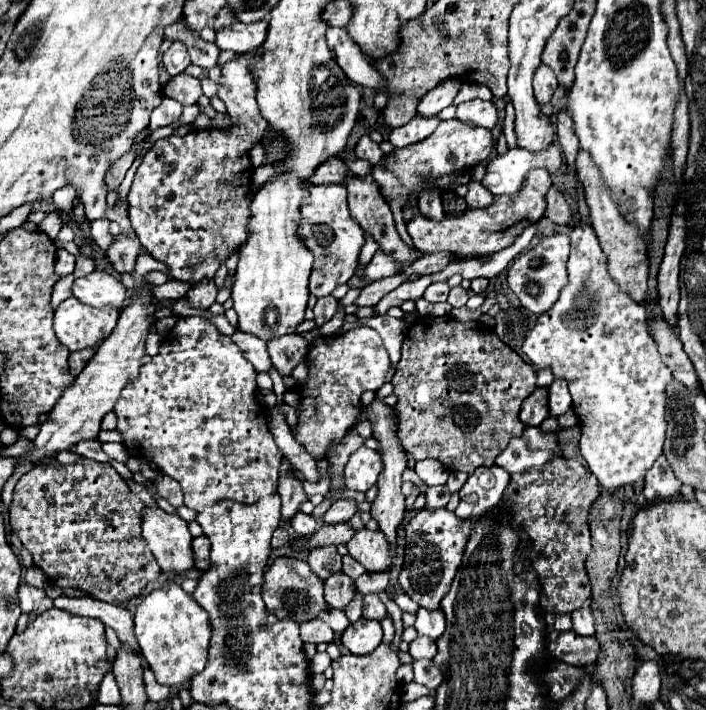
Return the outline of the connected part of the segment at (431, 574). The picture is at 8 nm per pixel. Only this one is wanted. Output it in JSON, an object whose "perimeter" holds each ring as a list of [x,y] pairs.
{"perimeter":[[[422,509],[406,525],[406,545],[404,545],[404,565],[398,575],[402,591],[416,601],[420,607],[438,609],[444,593],[448,591],[460,563],[464,545],[472,533],[472,521],[460,519],[454,511],[442,509]]]}

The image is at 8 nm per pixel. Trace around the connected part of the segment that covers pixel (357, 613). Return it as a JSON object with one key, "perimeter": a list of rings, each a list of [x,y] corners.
{"perimeter":[[[356,589],[356,595],[354,595],[354,599],[352,599],[352,603],[344,609],[346,611],[346,617],[350,619],[350,621],[358,621],[360,617],[362,617],[362,593]]]}

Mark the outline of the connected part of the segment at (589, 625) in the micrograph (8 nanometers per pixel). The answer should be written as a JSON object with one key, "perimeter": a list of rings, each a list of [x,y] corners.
{"perimeter":[[[590,603],[582,605],[572,613],[572,631],[578,635],[592,635],[594,633],[594,615]]]}

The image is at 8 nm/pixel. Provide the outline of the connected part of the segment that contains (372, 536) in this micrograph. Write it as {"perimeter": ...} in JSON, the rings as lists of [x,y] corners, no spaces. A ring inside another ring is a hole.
{"perimeter":[[[364,527],[354,533],[346,547],[366,571],[388,571],[392,563],[390,543],[382,531],[368,531]]]}

